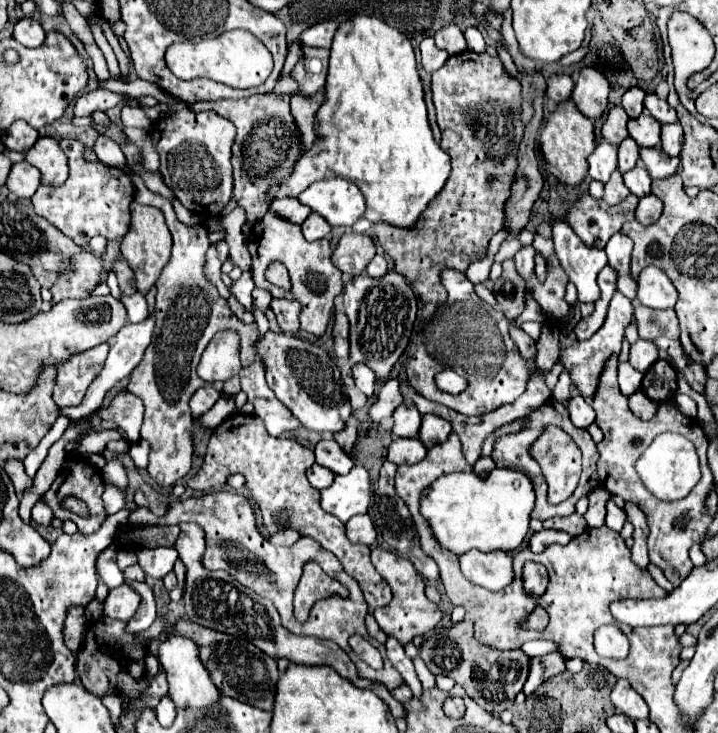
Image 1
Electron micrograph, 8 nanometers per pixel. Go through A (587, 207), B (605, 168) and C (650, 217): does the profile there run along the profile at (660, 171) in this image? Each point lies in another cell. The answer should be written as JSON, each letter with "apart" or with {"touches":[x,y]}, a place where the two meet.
{"A":"apart","B":"apart","C":"apart"}

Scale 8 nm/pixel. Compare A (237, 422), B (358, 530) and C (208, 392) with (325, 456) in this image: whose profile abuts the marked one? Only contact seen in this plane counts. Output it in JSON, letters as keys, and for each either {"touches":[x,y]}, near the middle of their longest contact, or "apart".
{"A":{"touches":[314,454]},"B":"apart","C":"apart"}

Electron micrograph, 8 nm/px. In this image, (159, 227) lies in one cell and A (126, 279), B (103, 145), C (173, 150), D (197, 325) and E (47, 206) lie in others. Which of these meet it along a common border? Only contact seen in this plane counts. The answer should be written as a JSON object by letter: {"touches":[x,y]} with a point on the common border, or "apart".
{"A":{"touches":[133,273]},"B":"apart","C":"apart","D":{"touches":[168,230]},"E":{"touches":[130,218]}}

